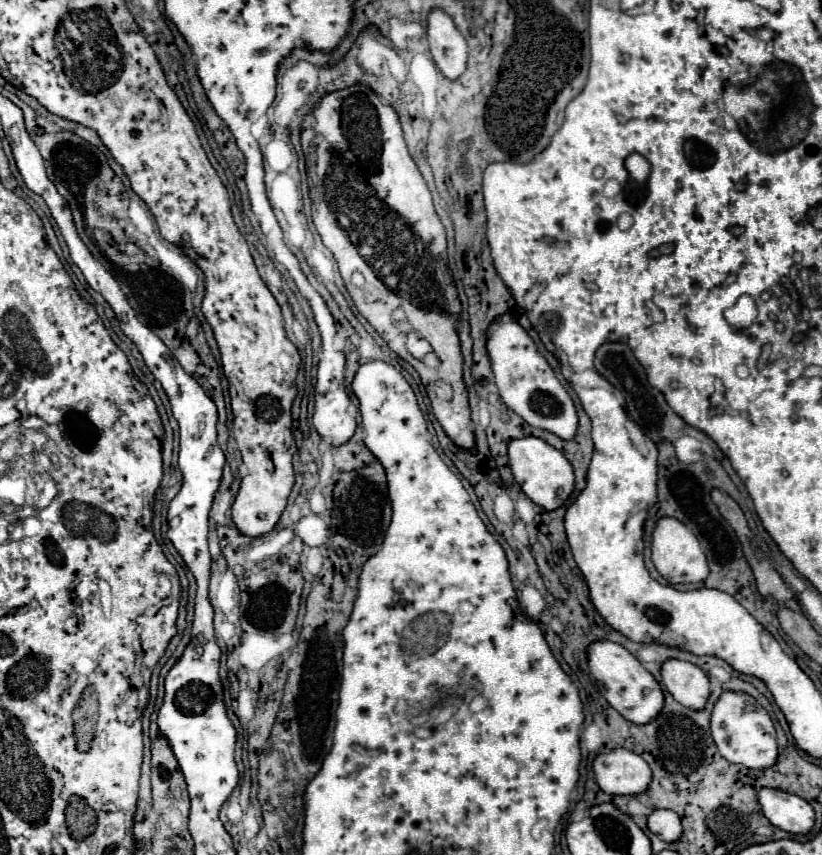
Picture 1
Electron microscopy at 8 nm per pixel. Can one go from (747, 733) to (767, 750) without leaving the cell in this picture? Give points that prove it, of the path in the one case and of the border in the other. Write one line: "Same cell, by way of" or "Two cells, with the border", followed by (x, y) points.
Same cell, by way of (759, 741)

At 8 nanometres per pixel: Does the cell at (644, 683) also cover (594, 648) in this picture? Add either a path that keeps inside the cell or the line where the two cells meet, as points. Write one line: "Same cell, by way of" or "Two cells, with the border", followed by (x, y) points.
Same cell, by way of (640, 678)

